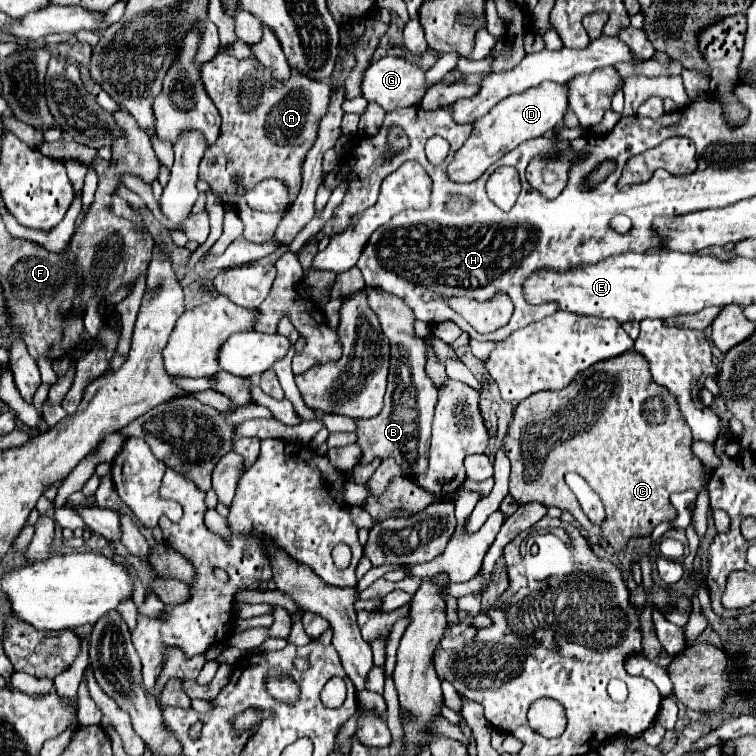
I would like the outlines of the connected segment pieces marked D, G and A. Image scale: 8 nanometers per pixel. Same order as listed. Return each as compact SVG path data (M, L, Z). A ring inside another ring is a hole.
M543 82L535 88L529 88L527 92L521 92L519 96L509 96L507 100L501 100L491 108L491 112L487 112L487 116L481 116L475 122L469 140L463 144L461 150L457 150L455 158L449 164L449 178L455 182L477 180L493 162L517 148L521 142L551 132L563 120L567 110L567 84Z
M383 56L381 60L371 62L367 66L367 70L363 74L363 82L361 82L361 94L367 102L377 102L381 108L391 112L397 108L407 108L407 106L419 104L425 94L423 84L425 84L425 74L419 66L413 66L397 56Z
M221 52L199 66L205 92L223 118L215 146L207 148L199 164L199 178L211 186L223 204L237 200L235 212L245 226L243 236L253 244L271 240L285 213L253 212L243 198L245 192L263 178L277 178L291 188L291 200L297 198L301 188L301 164L317 140L319 122L329 106L329 86L325 82L311 80L303 76L303 72L297 72L297 82L263 84L263 80L269 80L269 72L261 68L265 66L261 66L257 58L237 60ZM253 72L259 72L259 78L255 78ZM239 186L243 186L243 194L237 192Z

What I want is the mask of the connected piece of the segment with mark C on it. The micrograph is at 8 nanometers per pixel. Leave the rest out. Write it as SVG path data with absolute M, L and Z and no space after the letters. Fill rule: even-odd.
M629 350L623 356L597 362L591 368L579 372L575 380L559 392L535 392L531 398L517 404L513 422L509 424L505 436L505 454L511 460L509 494L517 504L541 502L545 506L569 510L579 522L579 504L565 504L563 492L563 488L567 488L563 476L567 472L577 472L601 496L607 512L607 518L601 524L601 532L597 532L597 526L593 524L583 526L589 532L591 548L599 548L599 542L607 540L613 550L621 552L627 548L627 542L631 538L651 536L653 528L659 522L671 522L677 518L677 510L669 502L669 496L673 492L685 492L687 488L695 492L707 490L707 472L703 462L691 452L691 440L691 430L687 428L687 424L683 424L675 398L651 380L643 356L639 356L635 350ZM657 396L659 404L649 404L649 400Z

